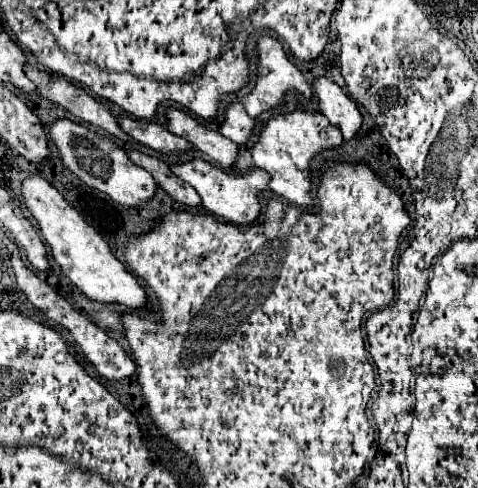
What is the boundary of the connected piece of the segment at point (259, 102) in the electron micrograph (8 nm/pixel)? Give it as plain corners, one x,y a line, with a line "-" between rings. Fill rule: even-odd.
270,35
260,37
256,41
256,47
258,47
258,79
256,79
256,85
252,87
252,91
246,97
242,97
242,105
244,105
244,109
250,117
256,117
262,111
268,111
268,109
276,107
278,103
282,103
284,93
288,89
296,89
298,93
302,93
306,97
312,95
312,89
310,89
308,81
300,73
300,69
288,59
286,51
282,49
282,45
274,37
270,37

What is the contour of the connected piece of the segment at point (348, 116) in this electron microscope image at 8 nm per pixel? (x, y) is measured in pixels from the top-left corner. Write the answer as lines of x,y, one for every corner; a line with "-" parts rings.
318,77
312,83
314,95
318,97
320,111
330,119
330,123
340,125
344,139
352,139
362,125
362,115
358,105
328,77

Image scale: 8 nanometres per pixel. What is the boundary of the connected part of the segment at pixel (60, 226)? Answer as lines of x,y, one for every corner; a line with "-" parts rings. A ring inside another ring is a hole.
32,173
22,181
20,191
24,207
32,213
44,241
50,245
52,259
62,269
62,275
68,277
86,297
120,303
130,309
146,305
146,293
136,277
112,255
108,243
98,235
94,227
82,219
82,215
62,197
62,193
52,183
42,179
38,173

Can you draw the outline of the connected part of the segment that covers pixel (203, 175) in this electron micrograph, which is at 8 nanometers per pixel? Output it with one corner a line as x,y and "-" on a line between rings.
192,159
192,161
186,161
186,163
170,165
170,171
174,175
182,177
188,185
192,185
198,191
198,195
202,199
202,207
206,211
210,211
210,215
222,217
222,219
226,219
234,225
246,225
246,223
252,223
252,221
258,219
258,215
260,215
258,193
268,189
268,177
270,175
266,175
266,171
252,167
246,173
232,175
226,169
220,169
220,167
216,167
216,165
212,165
204,159

